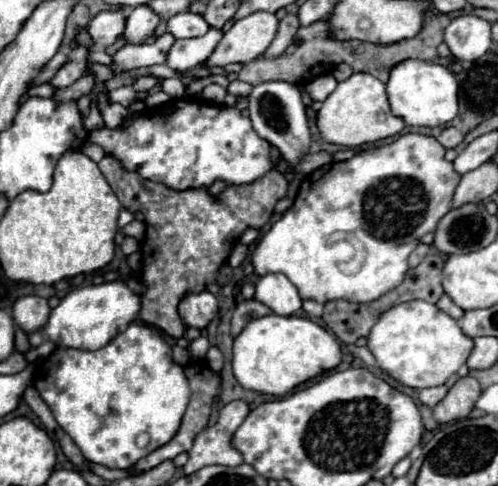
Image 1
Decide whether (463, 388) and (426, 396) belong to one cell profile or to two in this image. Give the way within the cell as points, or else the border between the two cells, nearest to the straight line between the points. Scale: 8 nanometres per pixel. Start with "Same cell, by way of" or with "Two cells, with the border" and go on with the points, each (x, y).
Two cells, with the border (429, 410), (431, 408), (434, 408), (440, 401), (442, 401), (442, 399), (444, 399), (444, 397), (448, 394), (449, 390)

